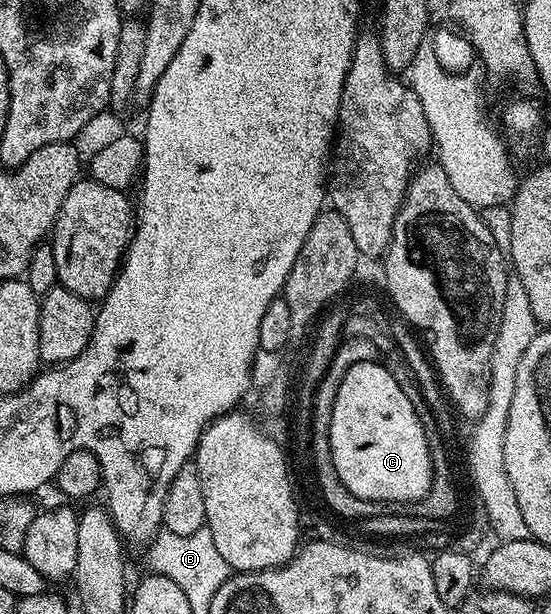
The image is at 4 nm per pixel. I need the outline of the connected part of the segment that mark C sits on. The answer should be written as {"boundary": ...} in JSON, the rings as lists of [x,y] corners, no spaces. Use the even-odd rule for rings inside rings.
{"boundary":[[[379,360],[353,364],[341,380],[335,393],[331,419],[325,431],[325,441],[331,449],[333,468],[353,496],[379,502],[419,502],[431,487],[431,457],[425,440],[423,425],[417,420],[417,412],[409,400],[403,382],[398,382],[382,366]]]}

